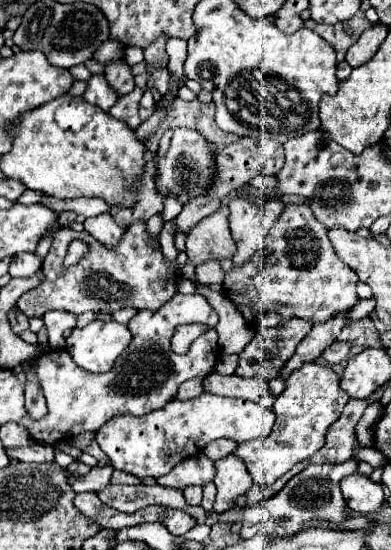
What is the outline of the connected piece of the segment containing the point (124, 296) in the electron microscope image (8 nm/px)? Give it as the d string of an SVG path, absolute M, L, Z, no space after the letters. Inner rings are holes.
M133 221L115 247L99 243L93 239L93 235L87 235L87 231L79 233L69 227L61 227L53 237L47 257L43 259L43 281L39 287L29 289L19 297L17 309L21 309L27 317L41 317L51 309L63 309L75 315L85 311L115 313L125 307L159 309L179 293L179 281L181 273L177 261L165 259L159 241L149 235L145 221ZM73 239L87 241L91 251L73 267L63 269L63 257L67 253L69 241Z

